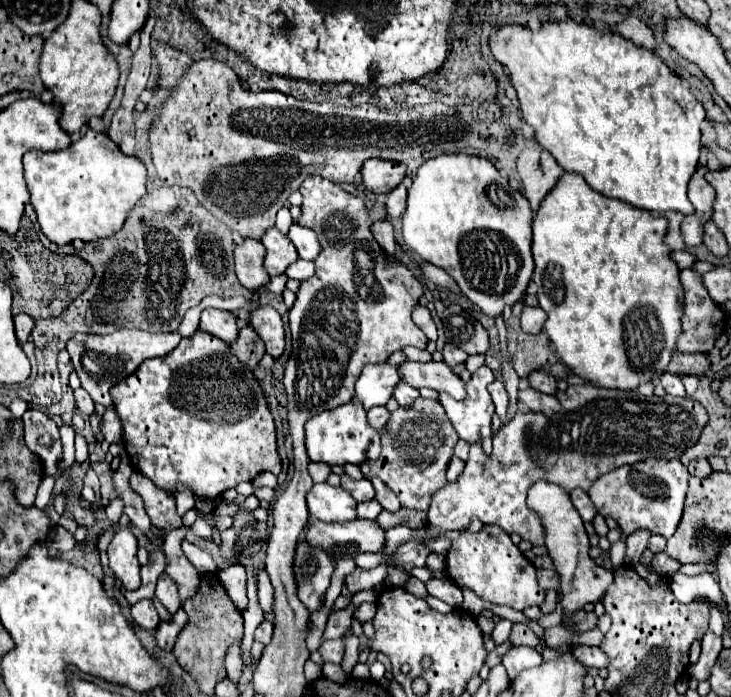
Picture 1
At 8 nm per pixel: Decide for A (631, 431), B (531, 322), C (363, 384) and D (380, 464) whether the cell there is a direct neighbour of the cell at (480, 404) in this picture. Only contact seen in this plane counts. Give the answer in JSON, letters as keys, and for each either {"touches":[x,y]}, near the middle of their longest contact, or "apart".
{"A":{"touches":[483,449]},"B":"apart","C":"apart","D":{"touches":[448,418]}}

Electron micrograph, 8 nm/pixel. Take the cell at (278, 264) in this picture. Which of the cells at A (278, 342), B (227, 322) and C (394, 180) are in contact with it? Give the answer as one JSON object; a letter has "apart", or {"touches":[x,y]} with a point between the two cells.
{"A":"apart","B":"apart","C":"apart"}

